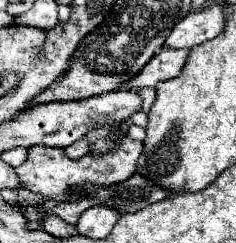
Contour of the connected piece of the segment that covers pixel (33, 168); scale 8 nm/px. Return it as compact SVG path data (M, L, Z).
M129 136L109 156L87 154L87 156L83 156L79 160L67 158L61 148L33 146L33 148L29 148L27 162L23 162L17 168L17 174L19 174L19 178L21 178L21 182L23 182L23 186L27 190L31 190L35 194L41 194L45 198L51 198L51 200L71 202L71 198L67 196L67 188L71 188L71 186L81 186L85 182L107 186L107 184L115 184L115 182L127 180L131 174L135 174L135 162L137 162L141 150L143 150L143 144L137 142L137 140L133 140L133 138L129 138Z

